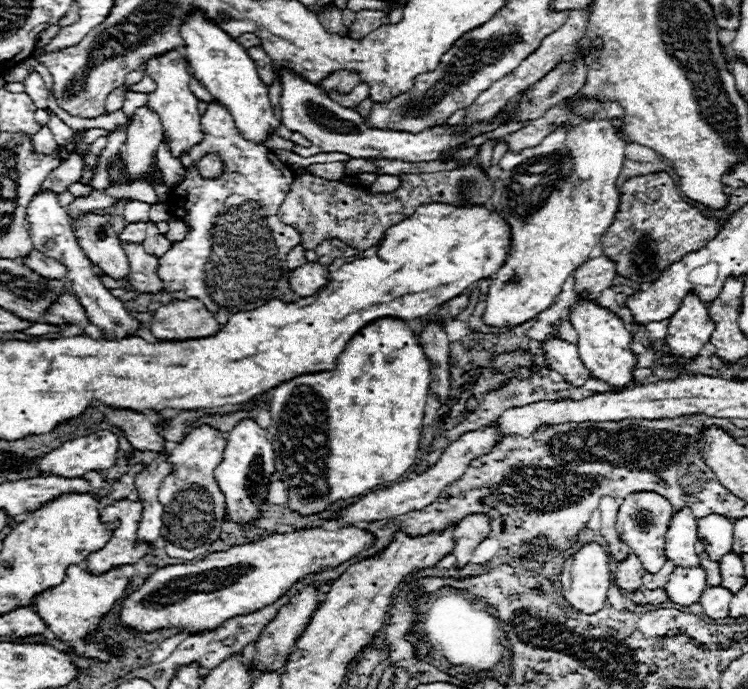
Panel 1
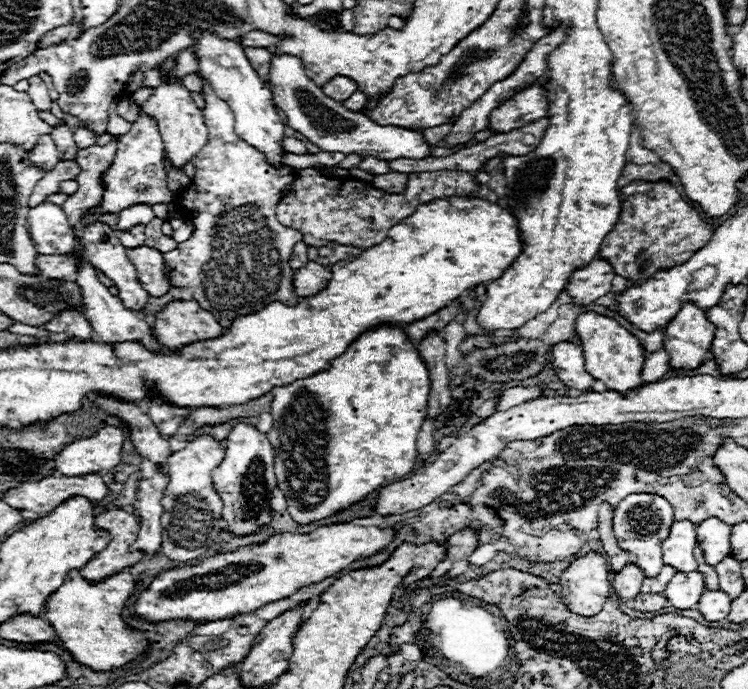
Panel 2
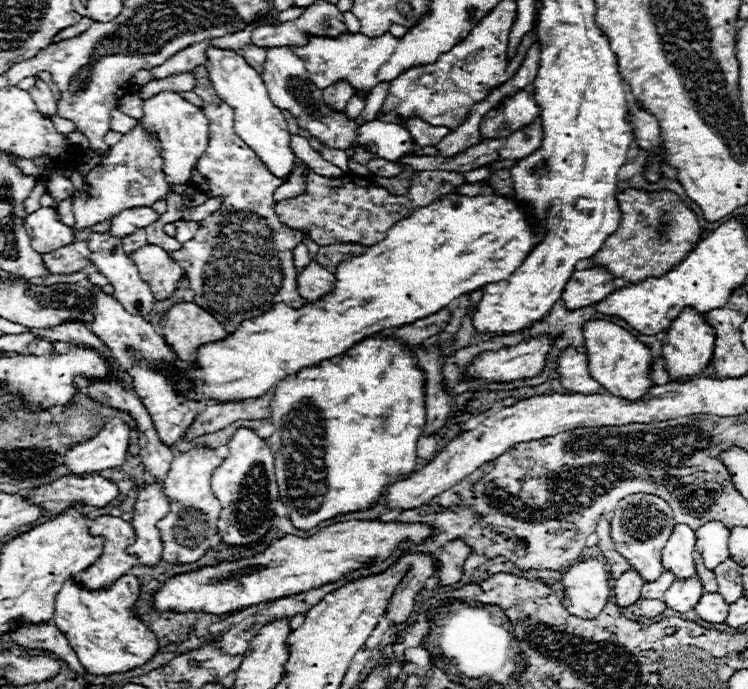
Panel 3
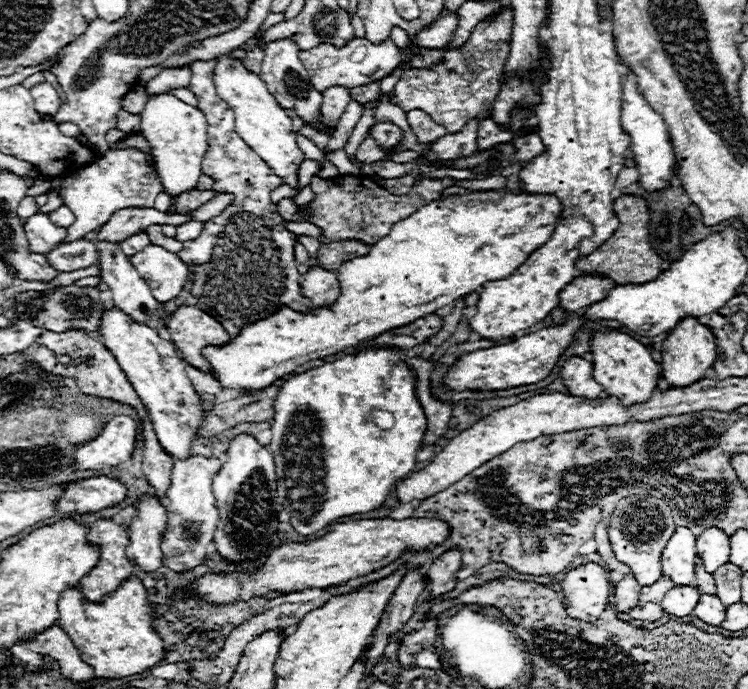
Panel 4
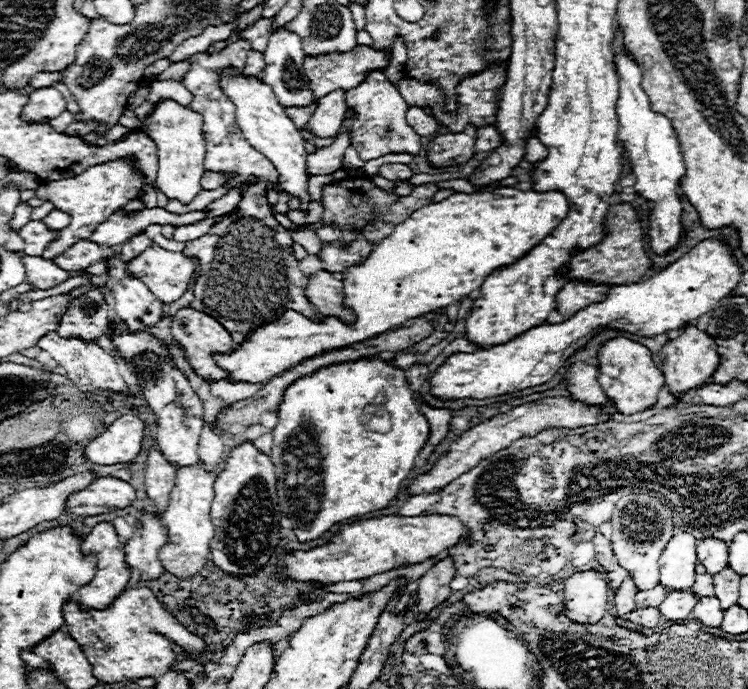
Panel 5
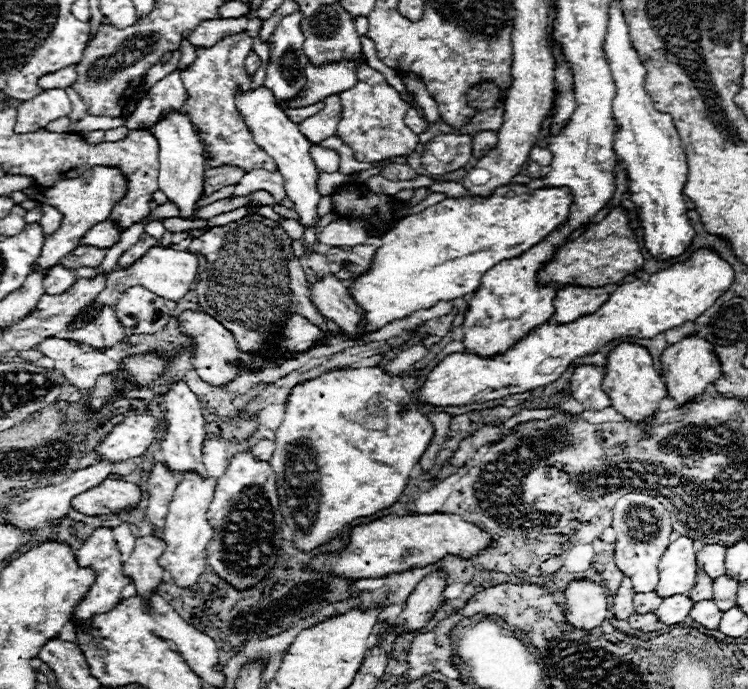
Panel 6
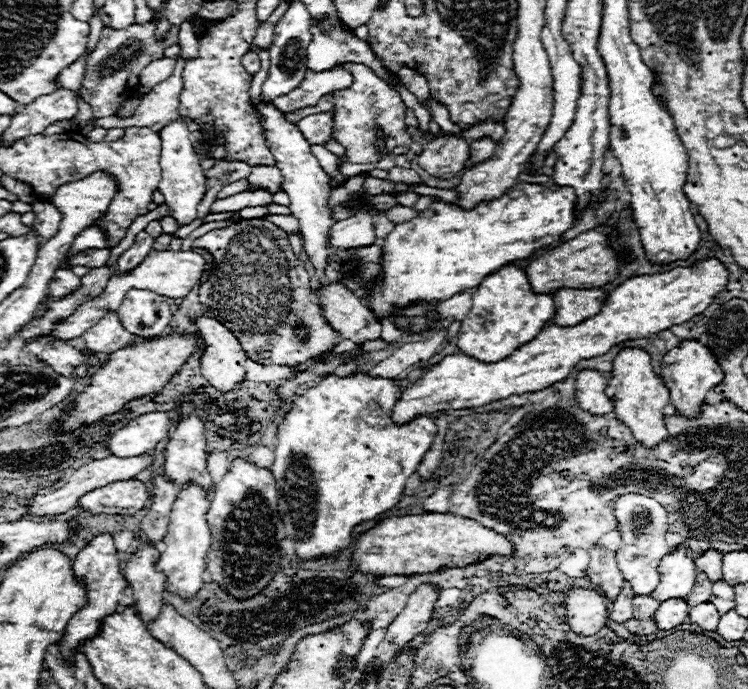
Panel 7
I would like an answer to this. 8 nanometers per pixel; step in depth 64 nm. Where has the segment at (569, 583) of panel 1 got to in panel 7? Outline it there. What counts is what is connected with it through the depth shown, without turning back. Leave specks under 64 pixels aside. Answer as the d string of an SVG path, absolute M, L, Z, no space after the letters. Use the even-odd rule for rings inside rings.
M572 590L566 600L566 624L580 636L594 636L604 628L608 608L596 590Z

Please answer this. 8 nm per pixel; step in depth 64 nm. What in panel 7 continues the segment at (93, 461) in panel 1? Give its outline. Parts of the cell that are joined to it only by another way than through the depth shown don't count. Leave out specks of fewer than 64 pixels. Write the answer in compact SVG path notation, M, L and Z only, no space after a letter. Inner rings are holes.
M148 412L128 422L110 440L110 452L120 458L140 456L156 448L156 444L168 438L172 428L168 412Z

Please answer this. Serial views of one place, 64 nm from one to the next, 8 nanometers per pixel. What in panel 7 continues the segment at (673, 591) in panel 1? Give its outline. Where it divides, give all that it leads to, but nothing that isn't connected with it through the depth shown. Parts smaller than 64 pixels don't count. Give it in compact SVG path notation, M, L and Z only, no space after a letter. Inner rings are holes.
M674 598L674 600L666 600L658 606L658 610L654 612L654 622L658 626L658 630L672 630L678 624L684 624L688 618L688 610L690 606L686 604L686 600L682 598Z

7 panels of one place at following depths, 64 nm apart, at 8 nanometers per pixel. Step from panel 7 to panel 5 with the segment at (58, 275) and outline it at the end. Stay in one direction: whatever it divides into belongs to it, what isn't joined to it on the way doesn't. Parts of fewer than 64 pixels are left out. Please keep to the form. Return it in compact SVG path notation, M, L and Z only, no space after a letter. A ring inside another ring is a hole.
M24 256L28 282L36 284L40 290L50 290L70 278L70 274L58 268L52 260L44 260L42 256Z

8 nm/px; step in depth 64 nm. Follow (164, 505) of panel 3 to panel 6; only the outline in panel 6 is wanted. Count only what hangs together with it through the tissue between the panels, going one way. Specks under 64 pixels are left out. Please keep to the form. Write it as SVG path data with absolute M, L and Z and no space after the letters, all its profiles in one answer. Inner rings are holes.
M150 534L146 538L138 538L132 554L124 562L124 572L136 586L138 596L142 596L148 604L150 596L156 592L158 584L164 580L164 570L158 566L158 558L164 552L164 540Z

